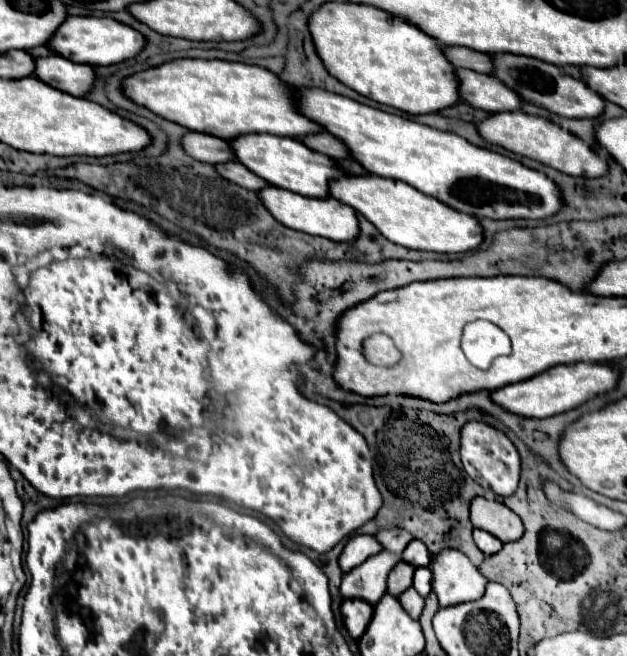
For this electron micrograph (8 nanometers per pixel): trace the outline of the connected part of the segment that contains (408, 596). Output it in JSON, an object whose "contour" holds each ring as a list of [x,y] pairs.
{"contour":[[[409,587],[409,591],[405,591],[403,595],[399,595],[397,599],[399,599],[401,607],[407,611],[407,615],[411,615],[411,619],[417,621],[419,615],[421,615],[421,607],[423,607],[421,595],[413,587]]]}

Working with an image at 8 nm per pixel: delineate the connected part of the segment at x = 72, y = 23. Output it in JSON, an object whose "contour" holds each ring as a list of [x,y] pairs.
{"contour":[[[69,17],[49,43],[57,55],[87,65],[115,65],[133,59],[145,49],[145,45],[147,39],[139,31],[111,17]]]}

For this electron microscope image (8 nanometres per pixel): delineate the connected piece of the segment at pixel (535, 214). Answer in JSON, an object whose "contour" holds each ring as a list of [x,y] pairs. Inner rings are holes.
{"contour":[[[299,89],[299,111],[327,127],[331,135],[339,137],[343,143],[347,143],[349,151],[353,153],[353,159],[357,159],[369,173],[379,177],[391,177],[397,181],[403,181],[439,201],[445,205],[475,215],[475,217],[489,217],[489,219],[547,219],[559,211],[559,191],[555,191],[555,183],[547,179],[541,171],[529,169],[523,163],[509,159],[507,155],[489,151],[485,147],[477,147],[469,143],[465,137],[441,131],[429,125],[421,125],[417,121],[411,121],[401,115],[385,113],[381,109],[357,103],[349,97],[335,95],[323,89]]]}

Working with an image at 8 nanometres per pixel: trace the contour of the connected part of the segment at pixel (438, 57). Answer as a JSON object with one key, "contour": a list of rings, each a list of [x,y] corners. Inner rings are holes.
{"contour":[[[329,1],[311,15],[309,31],[327,71],[381,105],[421,115],[461,103],[455,91],[455,69],[439,51],[443,43],[403,17],[373,5]]]}

